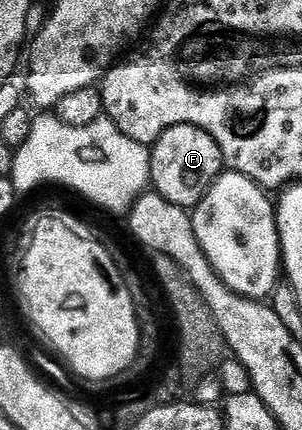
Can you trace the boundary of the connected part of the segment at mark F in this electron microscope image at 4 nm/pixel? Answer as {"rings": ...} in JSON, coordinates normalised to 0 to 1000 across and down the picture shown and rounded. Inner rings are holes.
{"rings":[[[642,291],[566,295],[500,342],[493,416],[503,437],[530,458],[579,472],[596,486],[626,491],[652,479],[735,400],[728,342],[712,323],[699,323],[699,314],[685,314],[685,305]]]}

